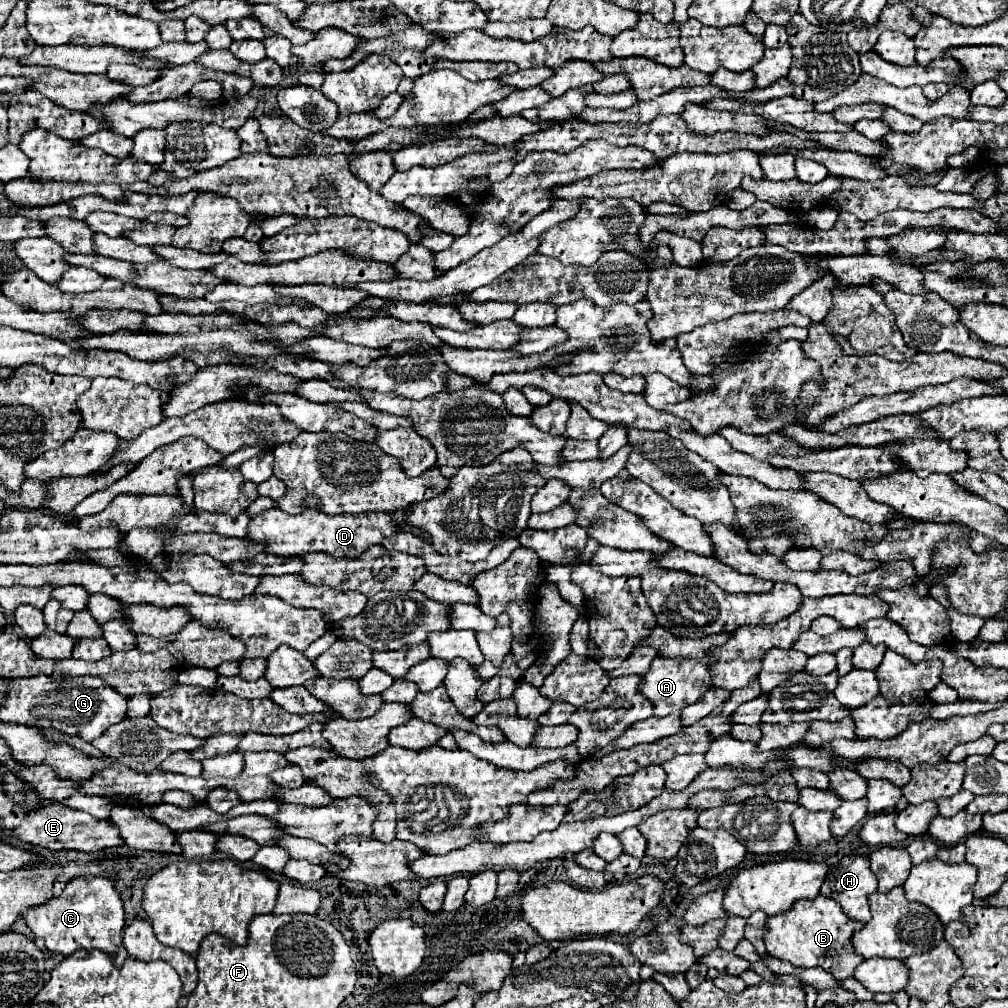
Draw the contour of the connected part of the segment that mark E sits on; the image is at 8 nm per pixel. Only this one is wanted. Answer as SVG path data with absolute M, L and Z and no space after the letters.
M47 804L29 812L29 816L15 828L15 836L21 842L29 842L49 850L77 850L77 852L95 852L103 848L113 848L121 844L121 836L115 826L109 826L107 820L99 820L87 812L73 810L61 804Z

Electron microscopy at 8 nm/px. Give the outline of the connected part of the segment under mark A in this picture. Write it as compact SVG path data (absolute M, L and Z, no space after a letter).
M655 658L651 662L649 674L645 674L639 684L639 692L653 704L655 716L665 716L671 710L681 710L689 704L695 704L705 694L705 690L711 688L711 678L709 678L711 662L713 662L711 658L703 658L703 660Z

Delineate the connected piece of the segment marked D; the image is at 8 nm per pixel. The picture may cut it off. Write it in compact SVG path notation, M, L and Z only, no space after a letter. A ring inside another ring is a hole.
M277 506L249 518L247 540L265 544L267 554L275 556L301 556L307 552L325 552L333 558L357 558L373 544L381 544L381 538L393 534L393 520L387 512L365 512L365 514L341 514L329 518L327 514L317 514L307 510L305 514L285 514Z

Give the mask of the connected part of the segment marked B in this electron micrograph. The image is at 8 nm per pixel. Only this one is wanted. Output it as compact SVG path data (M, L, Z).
M819 894L815 900L799 900L793 906L793 910L785 914L769 916L765 946L773 958L787 960L793 966L803 966L803 968L819 966L837 980L845 980L851 978L853 970L865 960L855 952L851 942L853 932L859 928L861 922L849 918L835 900Z

